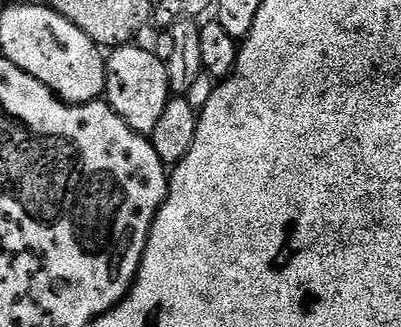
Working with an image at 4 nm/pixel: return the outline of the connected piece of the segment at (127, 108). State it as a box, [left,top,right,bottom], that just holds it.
[105,42,172,137]

